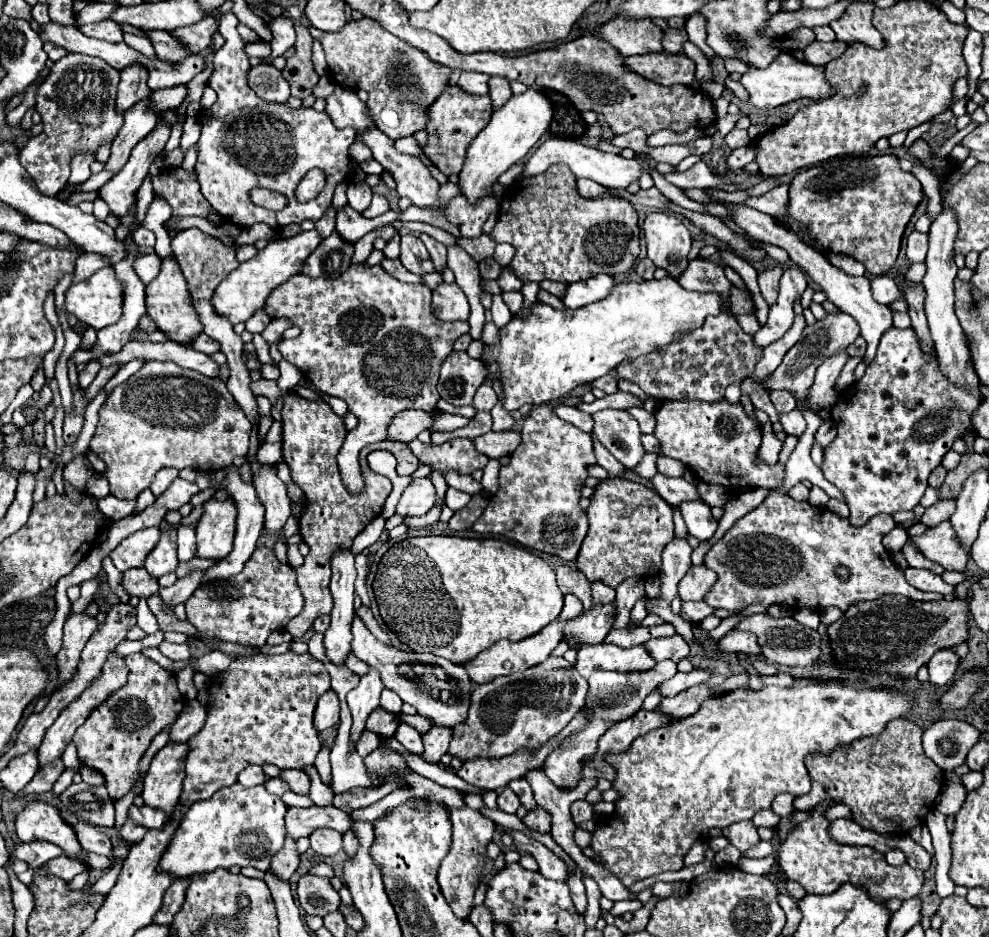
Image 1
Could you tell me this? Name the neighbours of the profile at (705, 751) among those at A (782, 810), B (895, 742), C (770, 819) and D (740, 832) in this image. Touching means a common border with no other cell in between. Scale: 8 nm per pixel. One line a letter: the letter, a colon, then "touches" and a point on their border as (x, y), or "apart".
A: touches (779, 794)
B: touches (834, 749)
C: touches (760, 810)
D: touches (735, 822)

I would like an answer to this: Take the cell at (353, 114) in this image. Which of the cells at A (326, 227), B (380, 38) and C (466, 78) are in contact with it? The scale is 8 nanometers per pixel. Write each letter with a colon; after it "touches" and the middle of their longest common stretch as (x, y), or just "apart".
A: apart
B: touches (368, 115)
C: apart

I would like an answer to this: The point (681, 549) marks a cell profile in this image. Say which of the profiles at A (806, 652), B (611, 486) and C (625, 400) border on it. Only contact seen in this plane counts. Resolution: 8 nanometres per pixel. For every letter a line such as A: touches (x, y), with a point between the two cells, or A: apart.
A: apart
B: touches (661, 556)
C: apart

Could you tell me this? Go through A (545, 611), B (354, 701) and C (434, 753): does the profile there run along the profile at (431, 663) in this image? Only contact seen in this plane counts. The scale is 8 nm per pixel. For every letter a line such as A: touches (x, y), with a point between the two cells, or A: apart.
A: touches (436, 655)
B: touches (379, 676)
C: touches (443, 725)

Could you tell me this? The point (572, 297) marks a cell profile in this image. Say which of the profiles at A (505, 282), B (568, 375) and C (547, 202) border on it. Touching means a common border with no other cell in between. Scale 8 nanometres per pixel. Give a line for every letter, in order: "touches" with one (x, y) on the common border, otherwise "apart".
A: apart
B: touches (592, 301)
C: touches (591, 276)

